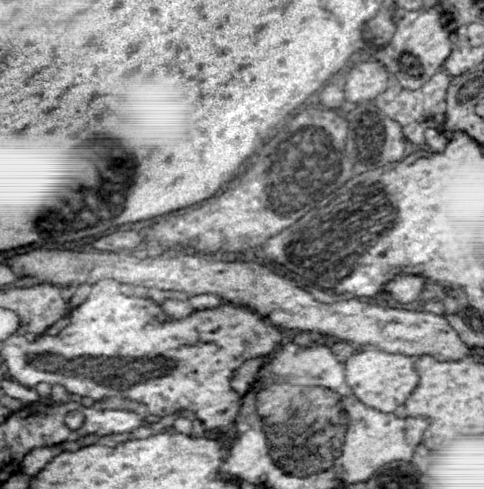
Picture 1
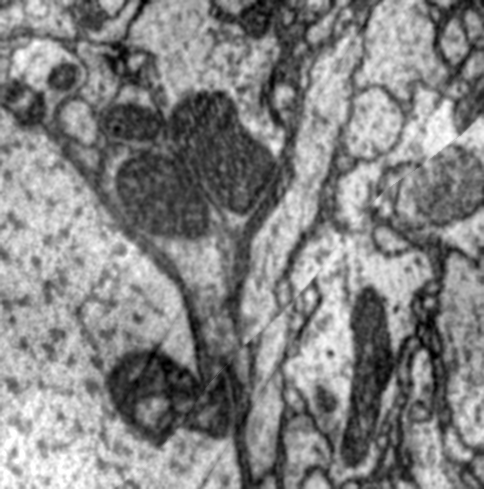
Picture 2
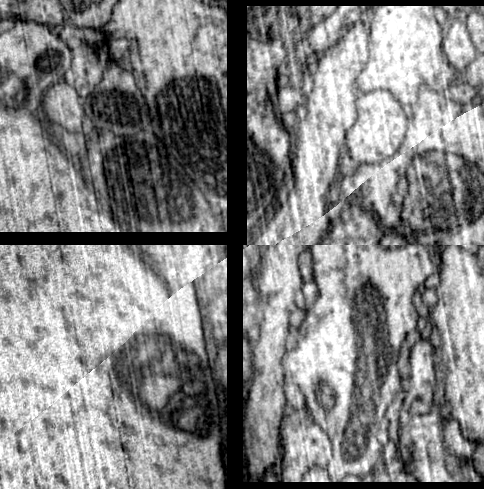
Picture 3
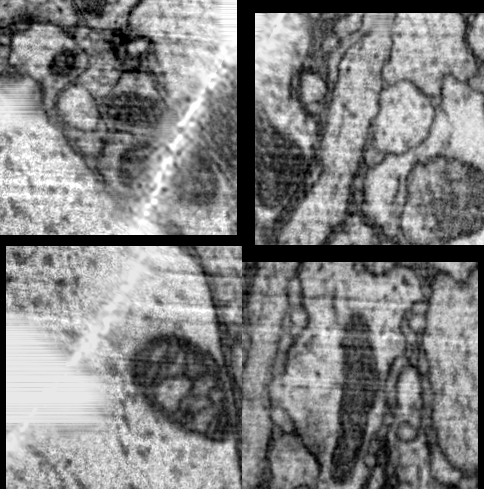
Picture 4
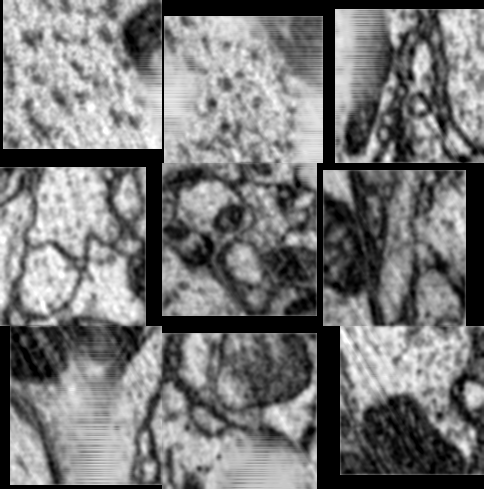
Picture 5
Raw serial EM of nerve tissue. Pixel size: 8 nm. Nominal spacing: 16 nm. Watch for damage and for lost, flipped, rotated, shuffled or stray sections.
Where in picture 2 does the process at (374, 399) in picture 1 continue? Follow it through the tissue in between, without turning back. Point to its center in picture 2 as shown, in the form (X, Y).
(377, 121)

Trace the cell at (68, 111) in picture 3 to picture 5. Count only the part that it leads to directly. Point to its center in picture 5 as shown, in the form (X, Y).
(241, 261)

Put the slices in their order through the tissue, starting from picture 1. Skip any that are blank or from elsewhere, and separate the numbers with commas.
1, 5, 4, 2, 3

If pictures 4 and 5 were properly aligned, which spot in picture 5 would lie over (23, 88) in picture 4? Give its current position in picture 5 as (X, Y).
(189, 244)

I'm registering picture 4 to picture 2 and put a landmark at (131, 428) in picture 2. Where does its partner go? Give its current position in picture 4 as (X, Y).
(152, 410)

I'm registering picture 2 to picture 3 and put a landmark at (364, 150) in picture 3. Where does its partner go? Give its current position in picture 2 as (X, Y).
(360, 146)

